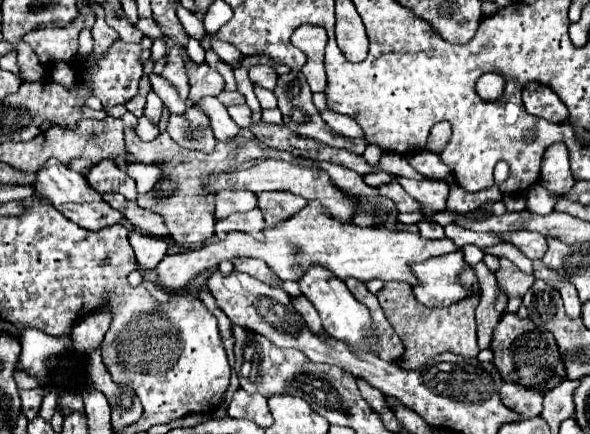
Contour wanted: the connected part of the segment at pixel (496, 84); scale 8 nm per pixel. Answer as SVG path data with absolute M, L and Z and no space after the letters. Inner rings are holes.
M487 72L477 80L477 94L487 102L495 102L503 94L503 88L505 88L505 78L493 72Z

